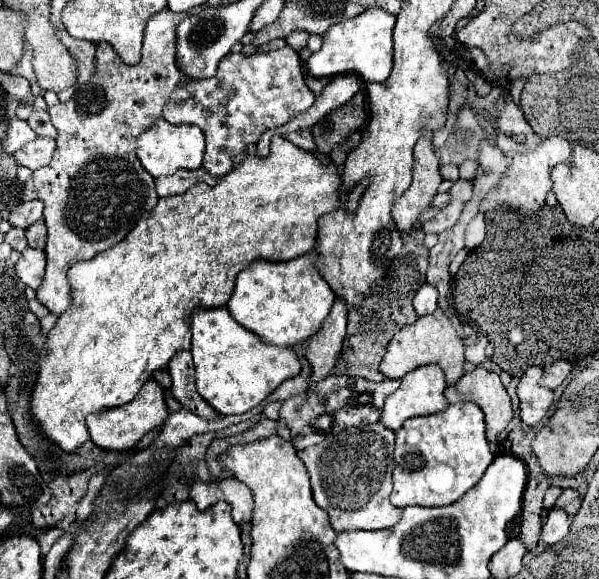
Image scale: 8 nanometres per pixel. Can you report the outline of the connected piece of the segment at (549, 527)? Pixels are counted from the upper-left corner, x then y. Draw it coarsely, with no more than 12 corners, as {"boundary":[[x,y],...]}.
{"boundary":[[552,509],[542,539],[548,545],[568,535],[572,517],[564,509]]}

